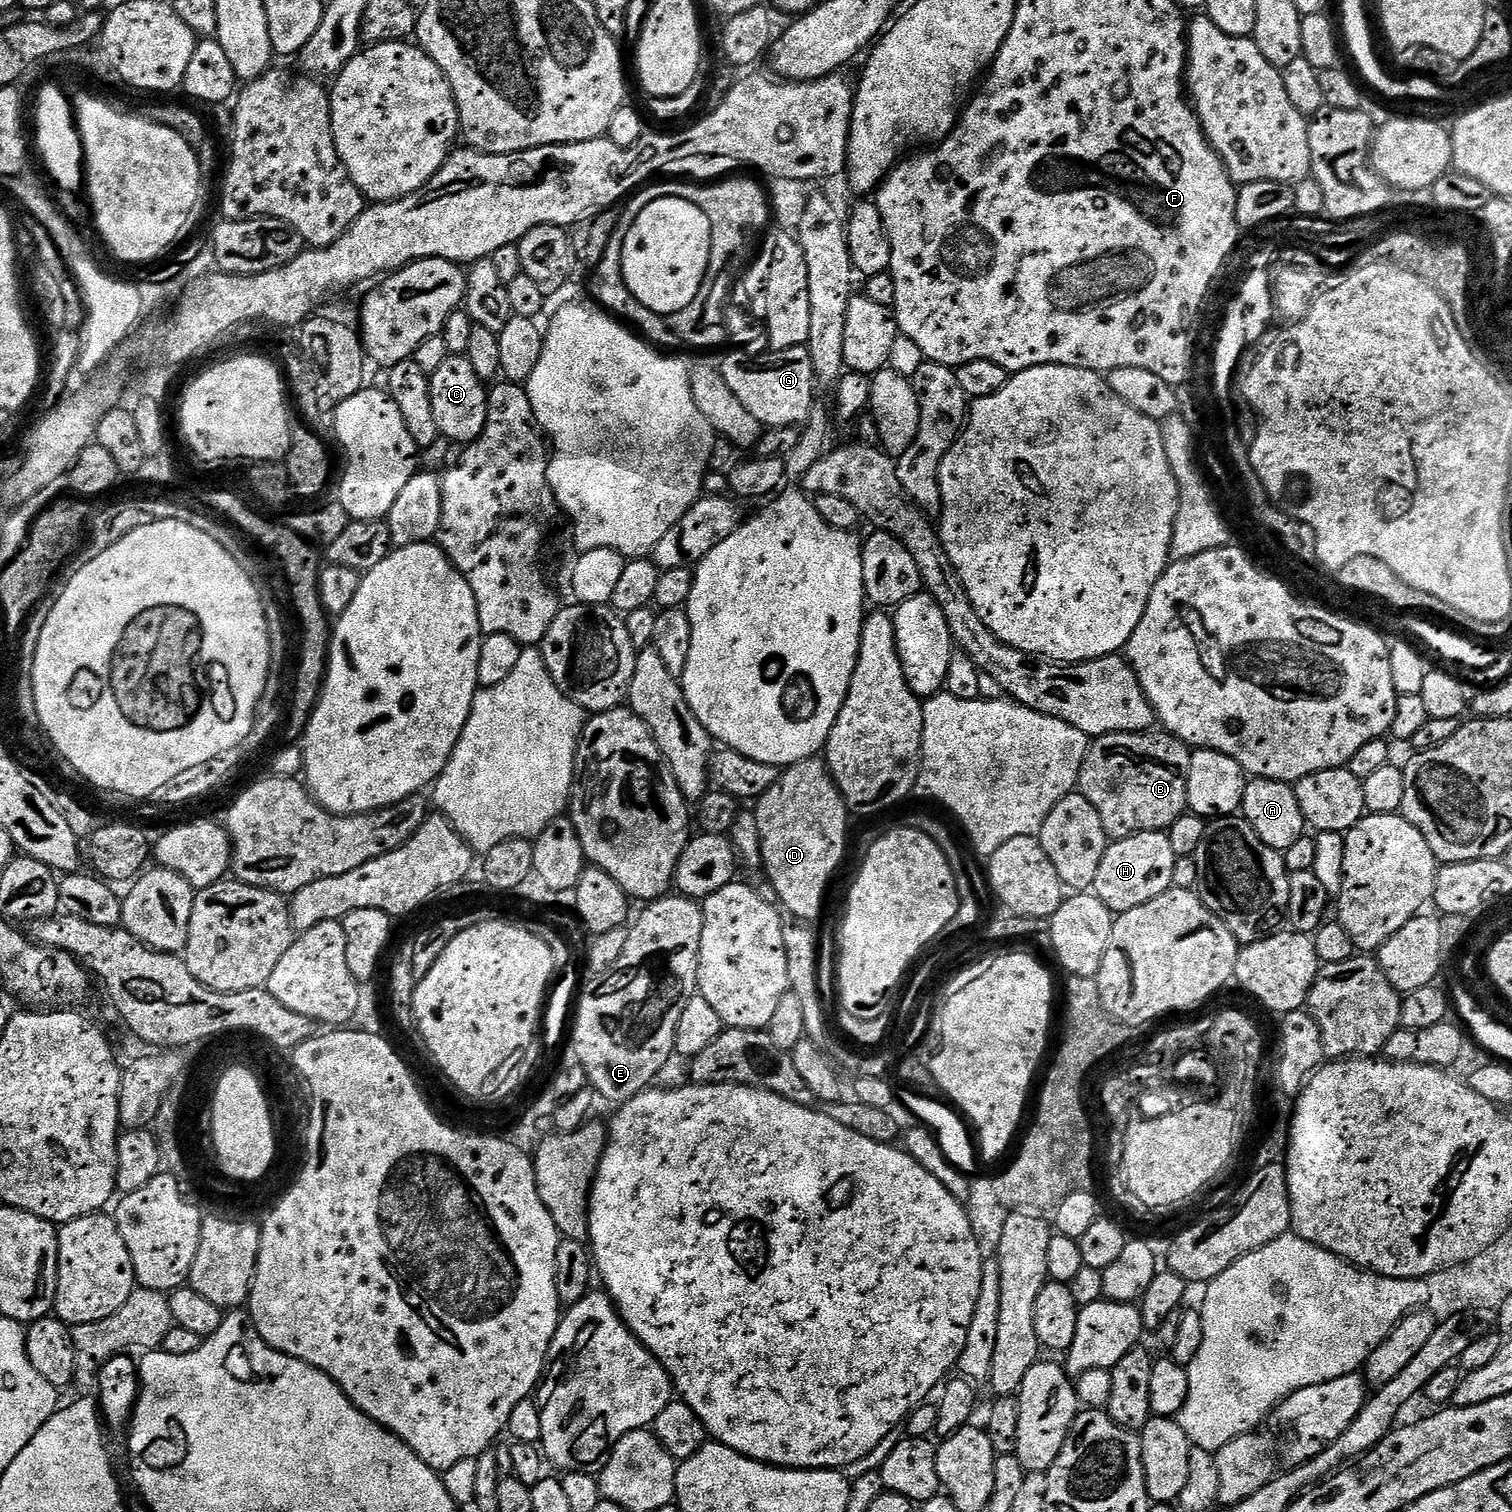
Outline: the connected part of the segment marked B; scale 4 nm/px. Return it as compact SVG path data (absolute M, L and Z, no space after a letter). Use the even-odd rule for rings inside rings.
M1160 730L1098 736L1089 743L1088 753L1082 762L1078 792L1088 799L1094 810L1098 810L1098 818L1102 818L1102 826L1112 840L1121 840L1139 832L1163 832L1179 816L1185 815L1188 807L1186 782L1191 757L1192 752L1187 744Z

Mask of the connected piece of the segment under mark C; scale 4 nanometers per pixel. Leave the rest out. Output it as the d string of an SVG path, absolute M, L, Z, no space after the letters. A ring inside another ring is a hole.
M452 354L438 366L436 372L431 373L432 405L434 406L434 420L441 437L457 440L460 446L477 440L484 433L488 425L489 389L485 381L474 370L467 355Z

